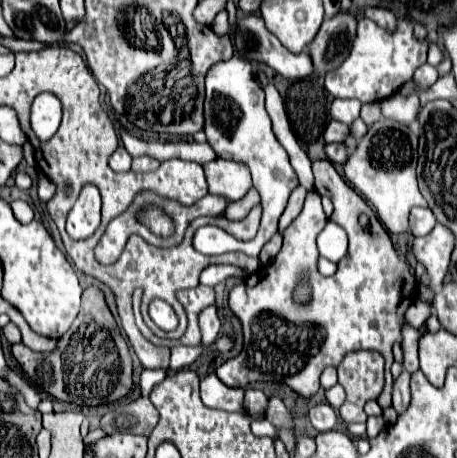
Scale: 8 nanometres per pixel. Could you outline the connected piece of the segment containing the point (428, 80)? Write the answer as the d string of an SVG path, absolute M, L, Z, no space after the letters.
M425 63L425 65L421 65L417 71L415 71L415 75L413 75L413 81L419 85L419 87L427 87L427 85L433 85L435 81L437 81L437 69L433 67L433 65L429 65L429 63Z

